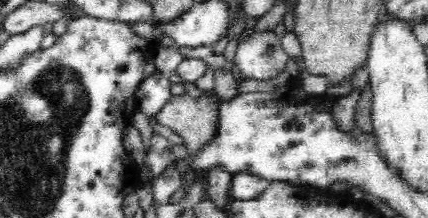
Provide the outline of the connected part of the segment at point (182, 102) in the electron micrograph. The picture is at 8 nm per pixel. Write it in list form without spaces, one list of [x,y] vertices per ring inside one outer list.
[[[189,94],[172,95],[169,97],[169,101],[151,117],[159,125],[163,127],[169,127],[171,131],[174,131],[183,137],[183,141],[186,144],[188,153],[187,160],[189,161],[189,169],[184,169],[185,173],[182,174],[182,185],[184,186],[184,195],[187,197],[189,190],[196,181],[196,178],[200,175],[193,167],[190,166],[190,161],[193,161],[197,157],[197,153],[210,143],[216,136],[218,126],[218,108],[220,107],[220,98],[213,97],[213,95],[201,95],[198,98],[191,98]]]

